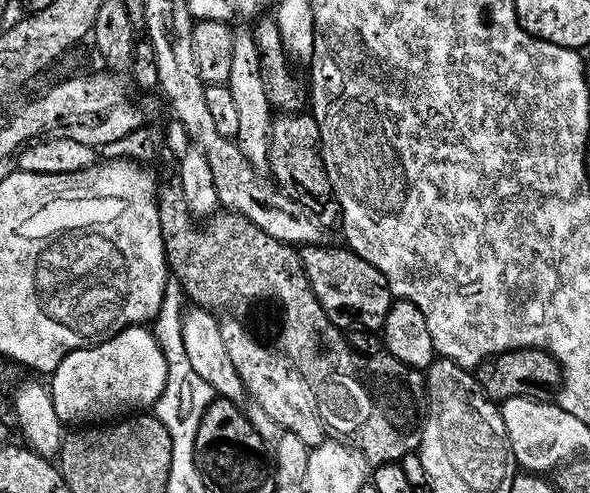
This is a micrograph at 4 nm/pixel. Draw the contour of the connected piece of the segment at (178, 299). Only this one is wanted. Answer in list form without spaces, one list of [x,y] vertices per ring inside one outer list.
[[[170,281],[166,287],[166,298],[159,312],[159,317],[154,324],[154,333],[158,339],[160,348],[165,354],[167,365],[169,366],[169,376],[162,397],[154,407],[154,414],[161,421],[162,425],[168,430],[169,436],[174,435],[174,426],[192,426],[192,440],[186,442],[173,442],[173,444],[182,444],[182,446],[173,446],[173,458],[176,462],[190,462],[190,456],[195,456],[196,435],[199,434],[200,422],[203,420],[204,414],[207,412],[208,406],[216,398],[213,388],[204,382],[204,378],[196,373],[193,369],[192,362],[188,357],[186,345],[184,344],[183,322],[185,320],[184,313],[187,303],[187,295],[185,289],[177,281]]]

